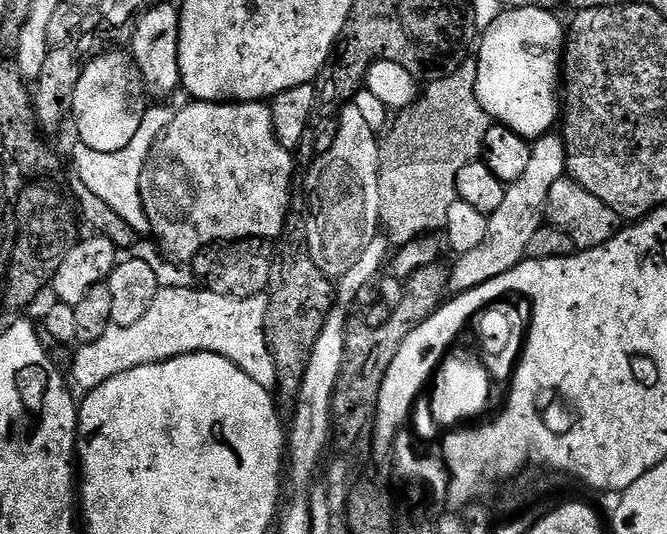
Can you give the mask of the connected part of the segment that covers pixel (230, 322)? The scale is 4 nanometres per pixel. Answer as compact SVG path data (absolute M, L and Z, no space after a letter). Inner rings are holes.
M199 286L191 287L161 287L156 293L152 308L146 310L146 314L142 314L142 318L138 322L134 322L134 326L118 326L112 323L106 330L106 334L102 334L102 338L98 338L98 342L79 345L75 349L76 357L72 360L71 383L77 389L79 389L78 387L84 388L83 391L89 393L98 386L102 386L102 382L110 382L110 378L114 378L114 374L126 374L126 370L134 370L138 366L150 366L163 360L173 360L186 354L209 352L234 362L234 366L238 366L238 370L250 374L250 378L254 378L254 382L258 382L258 386L269 390L275 389L277 387L276 363L270 354L266 328L266 314L269 310L267 295L256 295L246 299L230 298L222 294L214 294Z

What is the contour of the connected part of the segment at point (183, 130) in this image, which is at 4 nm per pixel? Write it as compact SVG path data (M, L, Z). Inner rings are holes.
M188 102L174 116L175 123L156 141L149 156L140 193L148 212L151 235L156 235L160 248L172 260L190 262L204 248L219 246L234 240L263 238L275 241L275 236L288 220L288 195L292 192L292 156L274 135L272 110L264 102ZM228 124L252 124L252 132L239 136ZM252 144L252 157L240 145Z

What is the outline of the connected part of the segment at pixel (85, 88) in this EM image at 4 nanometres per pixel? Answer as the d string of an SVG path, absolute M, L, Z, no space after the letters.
M105 50L89 59L80 69L78 86L74 90L71 115L76 116L79 143L99 152L117 152L134 139L146 111L146 93L140 71L127 51Z

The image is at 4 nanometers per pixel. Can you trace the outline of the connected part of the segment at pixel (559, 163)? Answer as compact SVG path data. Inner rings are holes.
M563 135L542 136L532 144L532 153L530 154L530 162L526 166L526 174L522 174L522 178L518 178L512 184L507 185L506 198L502 201L502 206L498 206L498 210L494 210L494 214L488 217L486 238L478 246L474 246L474 250L463 253L457 259L460 261L456 265L451 265L450 288L453 293L474 290L478 286L498 278L498 274L506 274L506 270L518 266L525 260L530 246L530 238L534 238L534 234L538 234L538 230L545 227L550 190L553 188L554 182L565 179L567 171L568 145L564 143Z

